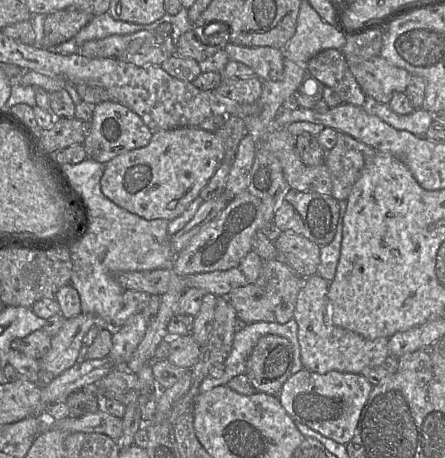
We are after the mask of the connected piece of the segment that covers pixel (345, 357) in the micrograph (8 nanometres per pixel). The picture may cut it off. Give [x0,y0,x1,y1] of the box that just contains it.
[293,273,389,374]

